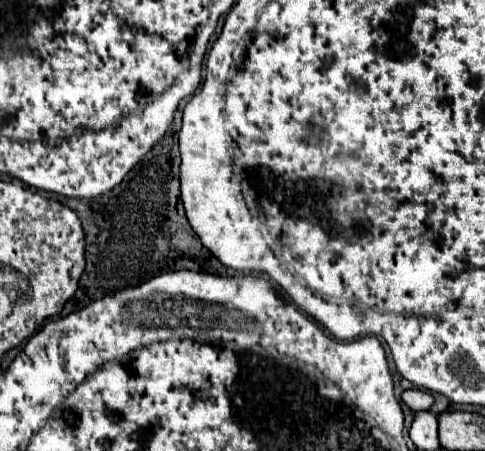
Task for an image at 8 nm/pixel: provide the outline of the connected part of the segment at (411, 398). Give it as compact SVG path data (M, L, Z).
M406 389L402 393L402 401L412 409L412 411L424 411L424 409L430 409L434 399L428 391L422 391L422 389Z

